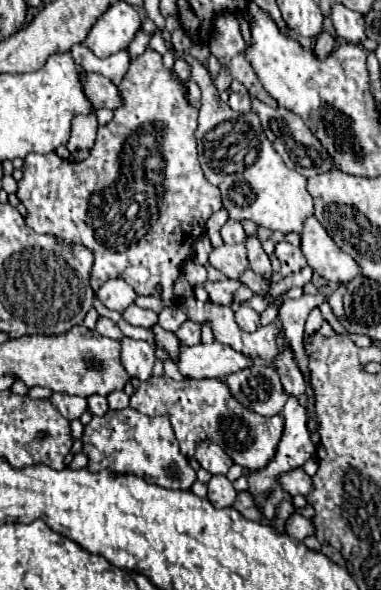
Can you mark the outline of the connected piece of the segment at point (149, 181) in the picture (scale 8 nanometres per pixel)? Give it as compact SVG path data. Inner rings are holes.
M148 47L140 57L132 59L130 69L120 83L120 91L124 105L114 111L114 119L108 125L98 127L96 145L90 157L75 162L58 158L55 152L26 155L16 195L28 211L24 221L30 229L36 233L52 233L66 243L80 243L94 253L94 291L110 279L124 279L138 295L158 295L162 299L170 299L174 297L172 287L180 267L192 257L192 245L200 235L204 235L208 217L224 205L218 187L212 187L206 181L198 163L194 139L198 109L190 105L188 91L178 75L164 67L162 55ZM140 133L148 135L148 143L144 141L136 145L148 145L148 157L132 157L132 161L126 161L122 157L124 145Z

